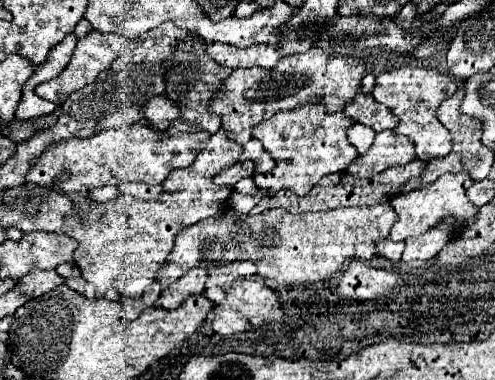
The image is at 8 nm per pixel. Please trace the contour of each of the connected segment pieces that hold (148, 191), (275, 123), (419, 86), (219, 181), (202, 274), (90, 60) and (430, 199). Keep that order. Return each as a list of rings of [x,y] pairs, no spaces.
[[[135,182],[119,184],[117,188],[121,194],[131,194],[137,198],[157,198],[157,194],[161,194],[159,186],[147,186],[147,184],[135,184]]]
[[[305,104],[297,110],[279,112],[269,120],[257,124],[251,132],[251,138],[259,140],[265,150],[275,160],[275,168],[265,176],[255,176],[255,186],[263,192],[291,190],[297,196],[305,196],[323,176],[345,172],[347,166],[357,158],[357,150],[347,140],[347,130],[353,124],[343,112],[327,114],[321,104]]]
[[[403,66],[403,68],[385,70],[385,72],[381,72],[377,76],[377,84],[373,88],[373,98],[377,102],[385,104],[399,118],[399,124],[397,124],[397,128],[393,132],[413,138],[415,148],[417,148],[417,158],[423,160],[423,162],[429,162],[433,158],[447,156],[451,152],[451,148],[453,148],[451,134],[437,120],[435,112],[437,112],[437,108],[439,108],[439,104],[443,100],[453,96],[455,90],[457,90],[457,84],[453,82],[453,78],[441,74],[435,68]]]
[[[243,162],[243,164],[233,164],[231,168],[227,168],[227,170],[223,170],[221,174],[217,174],[215,176],[215,184],[217,186],[229,186],[231,190],[235,188],[235,184],[241,180],[241,178],[245,178],[245,176],[253,176],[253,170],[255,170],[255,166],[253,166],[253,162]]]
[[[191,268],[173,286],[169,286],[169,288],[163,290],[163,294],[159,298],[159,306],[167,308],[167,310],[173,310],[179,304],[183,304],[189,296],[203,294],[205,280],[207,280],[207,270],[203,270],[203,268]]]
[[[89,32],[85,38],[81,38],[81,40],[77,42],[75,54],[73,54],[71,62],[65,66],[65,70],[63,70],[57,78],[53,78],[53,80],[43,82],[41,86],[37,86],[37,88],[35,88],[35,94],[41,96],[41,98],[45,98],[45,100],[49,100],[49,102],[53,102],[53,104],[57,104],[57,106],[63,104],[65,98],[67,98],[71,92],[83,88],[85,84],[91,84],[91,82],[99,76],[99,72],[107,70],[117,56],[119,56],[121,46],[123,46],[125,42],[127,42],[127,38],[121,36],[121,34]]]
[[[459,172],[459,174],[443,174],[433,184],[427,184],[427,186],[415,190],[415,192],[409,192],[409,194],[403,194],[403,196],[395,196],[389,204],[397,212],[399,220],[393,226],[393,230],[391,230],[391,238],[397,242],[397,240],[405,240],[409,236],[421,236],[429,228],[433,228],[445,214],[451,214],[451,216],[457,218],[455,228],[457,228],[457,234],[459,234],[461,228],[465,228],[469,222],[473,222],[475,216],[477,216],[477,212],[479,212],[469,202],[469,198],[465,196],[465,190],[471,184],[473,182],[471,182],[471,178],[465,172]]]

